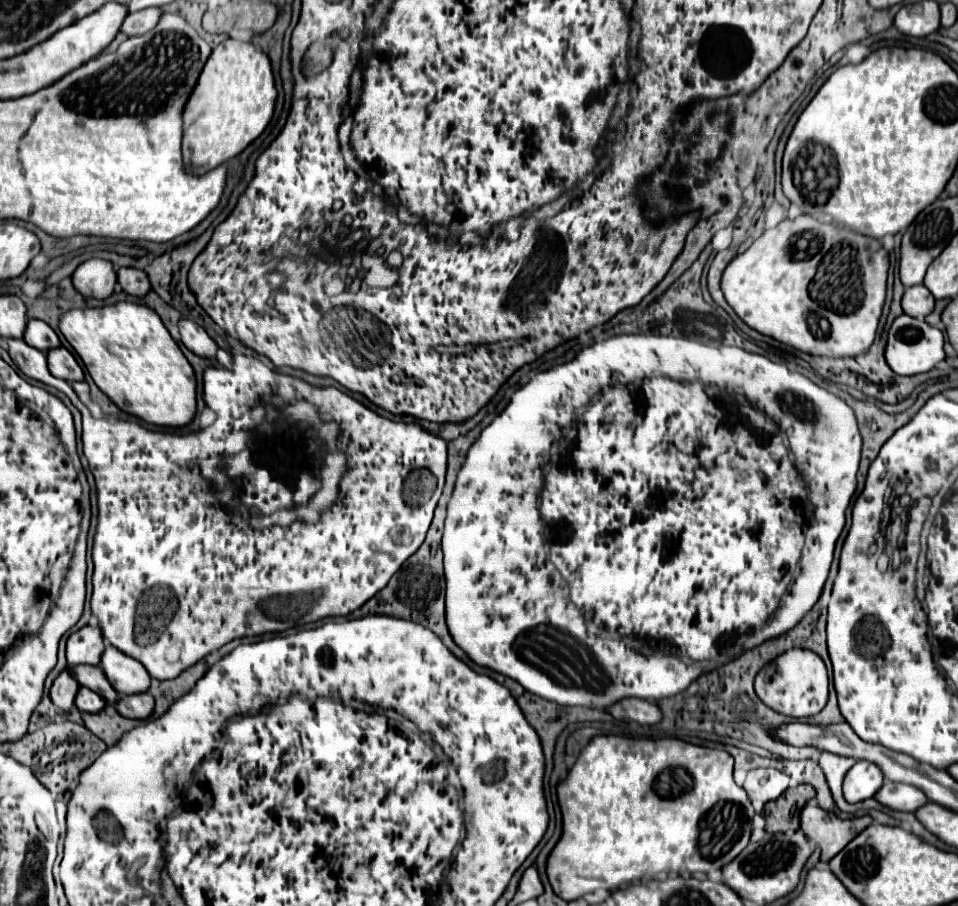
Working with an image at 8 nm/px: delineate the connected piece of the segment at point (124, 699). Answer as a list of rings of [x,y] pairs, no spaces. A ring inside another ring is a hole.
[[[148,692],[146,694],[132,694],[132,696],[120,694],[116,710],[126,718],[144,720],[146,716],[150,716],[154,712],[154,698]]]

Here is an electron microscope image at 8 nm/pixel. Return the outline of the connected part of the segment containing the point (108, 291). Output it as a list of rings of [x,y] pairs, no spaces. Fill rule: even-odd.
[[[92,258],[76,268],[72,282],[74,282],[74,288],[82,296],[106,300],[114,294],[116,272],[114,272],[110,262],[100,260],[100,258]]]

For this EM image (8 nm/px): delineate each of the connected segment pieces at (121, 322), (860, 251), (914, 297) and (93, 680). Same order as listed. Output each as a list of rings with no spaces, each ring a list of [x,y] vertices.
[[[118,302],[104,308],[70,310],[60,318],[60,332],[72,344],[72,348],[82,358],[86,370],[90,372],[96,386],[126,414],[132,414],[154,426],[182,428],[190,424],[196,416],[196,376],[182,354],[180,346],[174,342],[160,316],[150,308],[134,302]]]
[[[802,214],[794,220],[782,220],[776,228],[764,230],[760,238],[756,238],[752,242],[752,246],[738,254],[724,270],[722,274],[722,292],[726,302],[732,306],[732,310],[754,330],[758,330],[760,334],[766,334],[778,342],[784,342],[796,350],[802,350],[806,354],[812,356],[828,356],[828,358],[842,358],[842,356],[858,356],[868,352],[868,348],[874,342],[876,336],[876,328],[878,328],[878,320],[882,314],[882,306],[884,306],[884,298],[886,298],[886,276],[888,276],[888,252],[882,248],[880,240],[870,238],[870,236],[862,236],[850,228],[840,228],[840,226],[832,226],[832,224],[822,224],[816,218]]]
[[[922,284],[906,288],[902,296],[902,308],[908,316],[928,316],[934,310],[934,296]]]
[[[80,664],[80,666],[74,666],[72,672],[74,672],[74,678],[76,678],[82,686],[86,686],[86,688],[94,690],[96,694],[100,694],[106,702],[116,704],[118,692],[116,692],[116,690],[112,688],[112,684],[106,680],[106,676],[102,674],[102,668],[100,668],[100,666]]]

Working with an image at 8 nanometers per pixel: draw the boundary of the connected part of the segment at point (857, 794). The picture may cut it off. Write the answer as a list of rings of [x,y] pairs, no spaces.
[[[866,760],[856,762],[844,778],[844,788],[842,788],[844,798],[850,804],[872,798],[880,790],[882,782],[884,782],[884,776],[876,764],[870,764]]]

